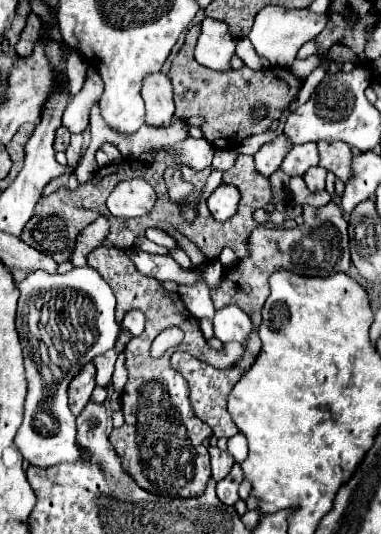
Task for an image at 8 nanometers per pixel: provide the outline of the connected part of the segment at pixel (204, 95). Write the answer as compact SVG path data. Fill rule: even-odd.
M193 25L187 31L181 51L171 61L169 77L175 91L175 117L201 117L203 139L209 141L215 149L239 147L243 139L267 131L271 123L281 117L283 109L299 93L303 81L291 71L287 71L285 67L269 67L263 71L253 71L249 67L241 67L237 71L211 71L207 67L201 67L193 59L193 47L199 31L201 25ZM263 101L269 107L269 115L265 117L265 121L253 123L249 117L249 109L251 105Z

